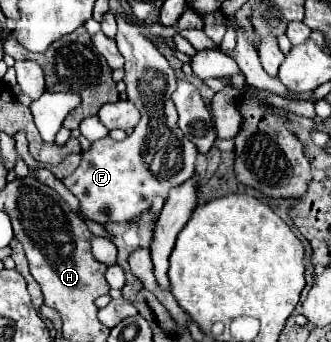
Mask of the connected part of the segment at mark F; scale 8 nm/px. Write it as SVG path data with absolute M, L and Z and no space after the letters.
M117 19L117 47L125 57L125 85L127 97L141 111L141 121L123 141L103 137L81 153L79 167L63 179L65 187L79 199L81 215L95 223L131 223L147 211L153 199L167 197L171 189L183 185L195 175L197 147L185 139L177 127L177 111L171 101L171 93L177 87L175 71L159 49L147 41L139 29Z

